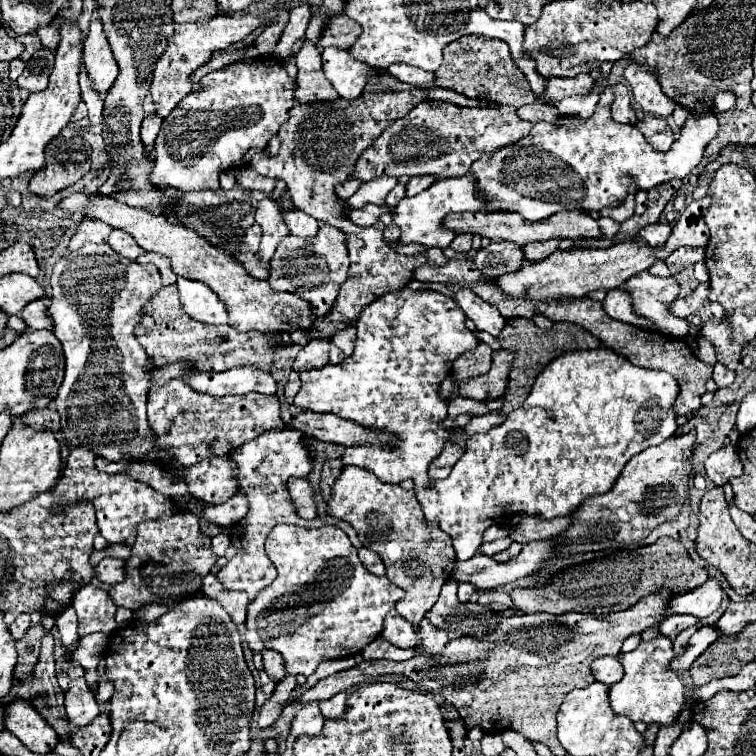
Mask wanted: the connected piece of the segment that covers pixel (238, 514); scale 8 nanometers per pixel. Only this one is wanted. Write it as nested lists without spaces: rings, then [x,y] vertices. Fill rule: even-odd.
[[[239,490],[239,492],[235,492],[233,498],[229,498],[229,502],[223,502],[221,506],[207,506],[203,512],[203,518],[209,524],[231,526],[231,524],[237,524],[239,520],[245,518],[247,508],[249,508],[249,502]]]

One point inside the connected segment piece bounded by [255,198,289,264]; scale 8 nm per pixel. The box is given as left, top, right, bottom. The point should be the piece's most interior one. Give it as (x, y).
(268, 216)

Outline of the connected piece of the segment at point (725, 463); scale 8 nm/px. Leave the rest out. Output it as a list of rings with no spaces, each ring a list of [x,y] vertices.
[[[725,446],[717,452],[713,452],[705,460],[705,474],[717,486],[727,484],[729,478],[733,478],[733,476],[741,476],[743,474],[743,464],[737,456],[737,450],[733,446]]]

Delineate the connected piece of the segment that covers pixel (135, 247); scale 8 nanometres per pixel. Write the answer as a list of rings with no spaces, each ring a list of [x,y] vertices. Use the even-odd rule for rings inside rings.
[[[111,230],[107,244],[109,244],[117,254],[121,254],[123,258],[129,258],[129,260],[135,260],[137,256],[143,254],[143,250],[139,248],[139,244],[137,244],[129,234],[123,234],[121,230]]]

